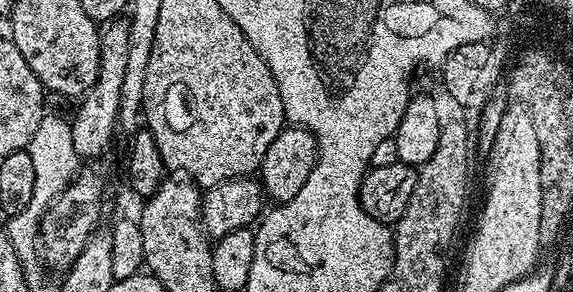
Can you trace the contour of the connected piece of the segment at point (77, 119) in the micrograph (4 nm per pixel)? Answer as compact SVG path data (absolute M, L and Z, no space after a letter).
M118 18L110 20L100 29L99 42L99 74L95 78L95 86L86 92L77 113L71 116L71 137L75 144L75 153L82 161L93 160L101 156L109 148L114 134L118 131L120 99L123 91L123 80L126 77L127 58L130 57L129 20Z

